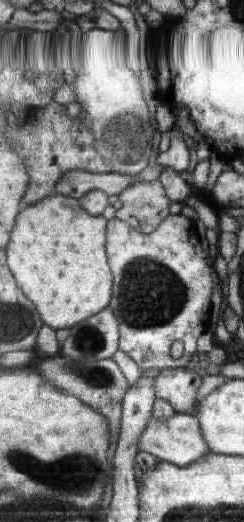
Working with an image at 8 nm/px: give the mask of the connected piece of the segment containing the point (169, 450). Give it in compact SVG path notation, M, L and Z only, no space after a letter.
M178 412L175 416L164 418L164 420L154 418L141 441L142 451L149 451L160 456L164 461L174 462L181 466L189 466L214 452L211 443L203 434L200 416L185 412Z

